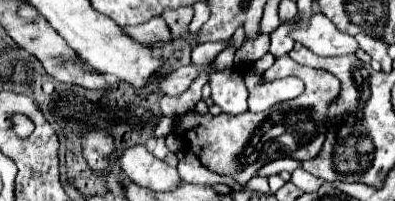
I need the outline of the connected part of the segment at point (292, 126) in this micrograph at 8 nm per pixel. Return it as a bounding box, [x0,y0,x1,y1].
[175,55,339,185]

